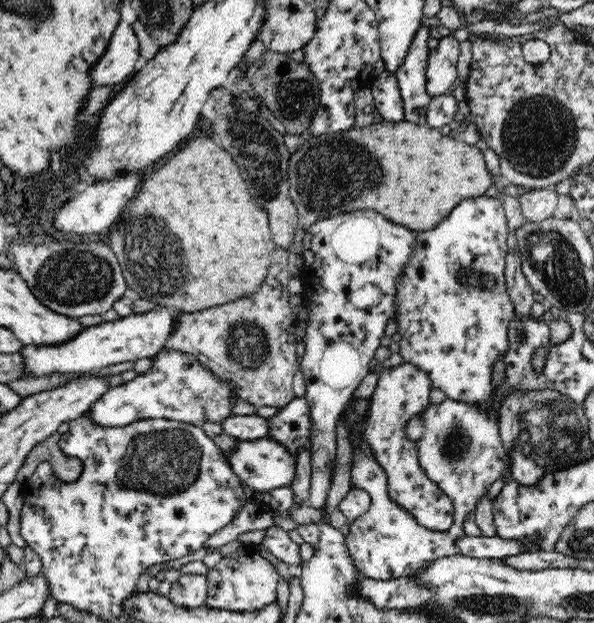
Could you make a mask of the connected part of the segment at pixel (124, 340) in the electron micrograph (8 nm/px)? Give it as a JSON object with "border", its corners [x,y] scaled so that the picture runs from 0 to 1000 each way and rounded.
{"border":[[[269,493],[264,499],[224,502],[192,515],[173,515],[141,526],[106,552],[39,555],[32,565],[42,576],[42,605],[67,605],[91,597],[143,600],[202,581],[227,581],[231,576],[259,573],[274,562],[278,549],[295,530],[295,507],[305,499]]]}

